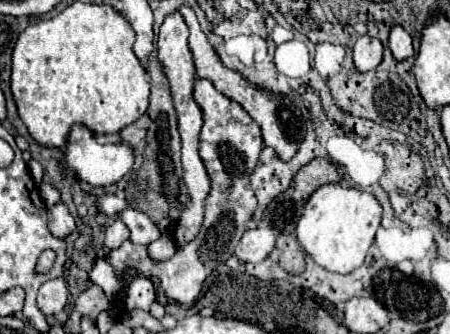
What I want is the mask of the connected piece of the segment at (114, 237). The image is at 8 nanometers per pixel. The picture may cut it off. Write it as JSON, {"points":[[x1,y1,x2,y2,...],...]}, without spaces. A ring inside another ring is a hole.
{"points":[[118,218,114,224,110,224,106,228,106,238,104,238,104,246,108,250,116,250,122,242,126,242,130,238,130,230,126,228,126,224]]}

